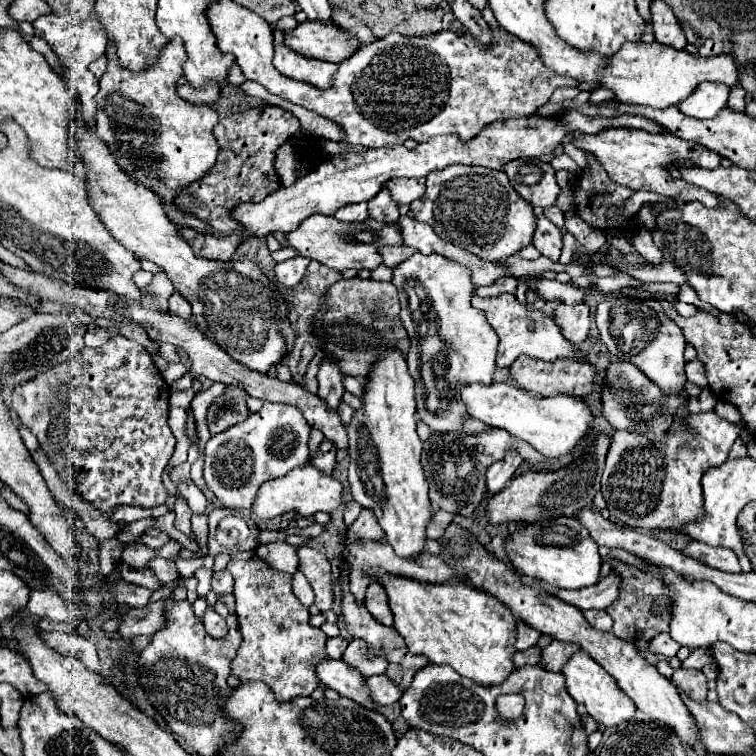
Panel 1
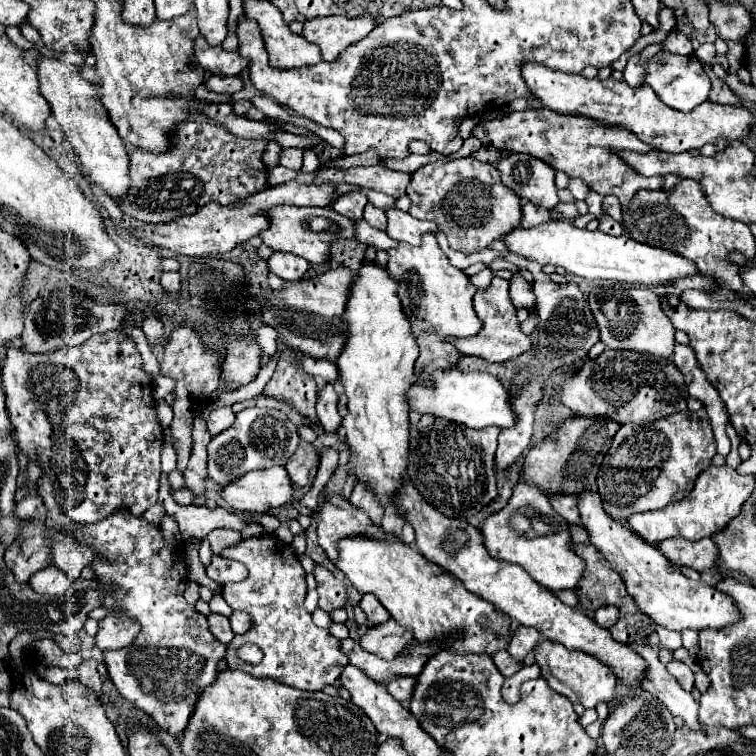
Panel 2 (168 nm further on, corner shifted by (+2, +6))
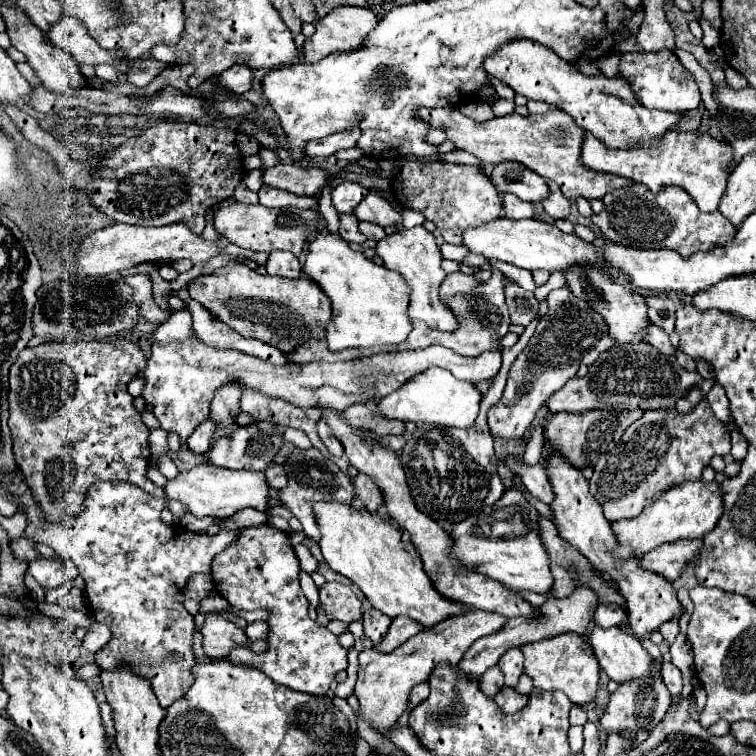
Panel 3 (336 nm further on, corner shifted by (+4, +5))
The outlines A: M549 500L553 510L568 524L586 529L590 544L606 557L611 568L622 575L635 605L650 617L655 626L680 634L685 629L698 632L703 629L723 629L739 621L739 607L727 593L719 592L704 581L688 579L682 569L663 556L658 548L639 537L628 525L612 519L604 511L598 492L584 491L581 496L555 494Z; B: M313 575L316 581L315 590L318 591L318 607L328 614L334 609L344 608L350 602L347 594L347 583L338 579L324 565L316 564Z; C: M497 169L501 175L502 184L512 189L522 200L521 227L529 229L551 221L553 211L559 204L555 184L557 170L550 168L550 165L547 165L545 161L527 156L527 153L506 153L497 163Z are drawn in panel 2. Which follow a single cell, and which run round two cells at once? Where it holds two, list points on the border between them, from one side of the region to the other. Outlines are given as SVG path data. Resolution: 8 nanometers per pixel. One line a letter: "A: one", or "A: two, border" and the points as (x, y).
A: two, border (579, 496), (577, 506), (583, 525)
B: one
C: two, border (522, 201), (528, 201), (552, 211)

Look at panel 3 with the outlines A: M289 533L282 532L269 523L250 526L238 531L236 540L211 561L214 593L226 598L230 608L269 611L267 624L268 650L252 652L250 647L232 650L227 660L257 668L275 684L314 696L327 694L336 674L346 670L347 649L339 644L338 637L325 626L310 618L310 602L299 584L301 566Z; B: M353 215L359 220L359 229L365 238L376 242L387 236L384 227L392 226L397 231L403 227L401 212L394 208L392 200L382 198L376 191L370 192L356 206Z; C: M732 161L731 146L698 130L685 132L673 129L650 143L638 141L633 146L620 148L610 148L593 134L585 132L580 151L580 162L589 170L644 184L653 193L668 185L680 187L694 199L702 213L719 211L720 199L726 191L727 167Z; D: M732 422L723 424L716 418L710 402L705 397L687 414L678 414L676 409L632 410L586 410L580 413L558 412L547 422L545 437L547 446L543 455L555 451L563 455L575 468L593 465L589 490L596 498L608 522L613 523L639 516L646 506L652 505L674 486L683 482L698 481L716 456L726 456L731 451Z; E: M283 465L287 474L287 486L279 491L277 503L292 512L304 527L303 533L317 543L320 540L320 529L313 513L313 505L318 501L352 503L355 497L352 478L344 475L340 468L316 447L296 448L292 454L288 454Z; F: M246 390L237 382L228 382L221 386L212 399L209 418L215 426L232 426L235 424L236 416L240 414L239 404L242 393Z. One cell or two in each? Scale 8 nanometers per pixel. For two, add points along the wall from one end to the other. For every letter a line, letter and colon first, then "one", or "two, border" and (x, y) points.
A: one
B: two, border (359, 221), (371, 221), (383, 227)
C: one
D: two, border (644, 411), (623, 432), (616, 445), (602, 453), (594, 465)
E: one
F: one

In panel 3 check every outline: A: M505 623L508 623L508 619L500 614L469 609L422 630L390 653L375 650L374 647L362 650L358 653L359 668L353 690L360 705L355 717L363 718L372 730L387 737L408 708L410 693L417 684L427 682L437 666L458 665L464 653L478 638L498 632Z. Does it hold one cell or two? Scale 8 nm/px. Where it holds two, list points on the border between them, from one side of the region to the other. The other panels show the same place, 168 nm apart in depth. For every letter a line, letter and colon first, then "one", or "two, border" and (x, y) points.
A: one

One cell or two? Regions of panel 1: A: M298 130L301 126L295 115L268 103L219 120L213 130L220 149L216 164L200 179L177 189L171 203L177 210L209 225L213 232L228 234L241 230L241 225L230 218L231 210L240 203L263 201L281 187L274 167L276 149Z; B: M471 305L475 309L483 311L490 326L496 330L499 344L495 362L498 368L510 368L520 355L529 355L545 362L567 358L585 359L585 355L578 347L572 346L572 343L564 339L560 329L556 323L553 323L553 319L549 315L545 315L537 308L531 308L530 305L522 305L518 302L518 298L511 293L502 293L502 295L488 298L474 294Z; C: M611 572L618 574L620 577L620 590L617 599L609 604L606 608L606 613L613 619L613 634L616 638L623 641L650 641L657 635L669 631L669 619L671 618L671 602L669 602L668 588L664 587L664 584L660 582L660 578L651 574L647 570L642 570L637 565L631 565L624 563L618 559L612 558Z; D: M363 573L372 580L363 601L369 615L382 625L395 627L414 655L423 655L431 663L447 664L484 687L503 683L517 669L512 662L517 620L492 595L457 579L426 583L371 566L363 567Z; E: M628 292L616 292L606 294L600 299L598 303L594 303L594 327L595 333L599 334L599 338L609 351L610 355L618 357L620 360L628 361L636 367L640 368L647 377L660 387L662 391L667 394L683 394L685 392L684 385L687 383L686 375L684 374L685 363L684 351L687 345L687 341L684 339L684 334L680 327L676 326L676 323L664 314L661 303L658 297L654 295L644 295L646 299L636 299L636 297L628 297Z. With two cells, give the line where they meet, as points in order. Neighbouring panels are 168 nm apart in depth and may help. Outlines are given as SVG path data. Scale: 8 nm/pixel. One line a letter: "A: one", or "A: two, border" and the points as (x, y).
A: one
B: one
C: one
D: two, border (372, 581), (378, 583), (387, 597), (388, 609), (392, 615), (393, 625)
E: one

